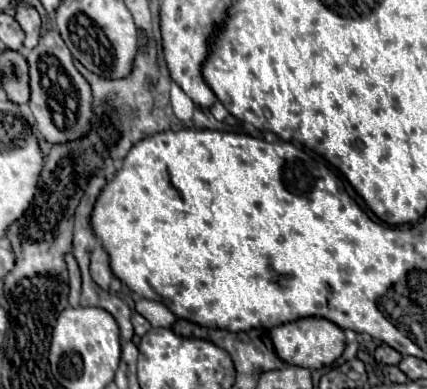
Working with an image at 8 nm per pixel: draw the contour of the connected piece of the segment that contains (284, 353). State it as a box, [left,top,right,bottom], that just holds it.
[271,317,345,369]

